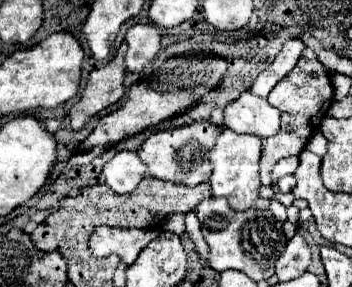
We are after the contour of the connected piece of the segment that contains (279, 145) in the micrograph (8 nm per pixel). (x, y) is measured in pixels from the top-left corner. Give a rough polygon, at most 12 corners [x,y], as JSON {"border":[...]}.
{"border":[[305,49],[270,92],[282,128],[266,138],[260,180],[300,154],[330,108],[330,72]]}

